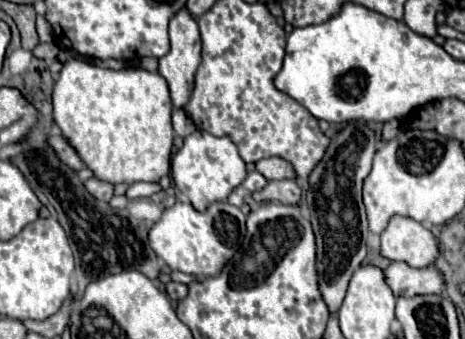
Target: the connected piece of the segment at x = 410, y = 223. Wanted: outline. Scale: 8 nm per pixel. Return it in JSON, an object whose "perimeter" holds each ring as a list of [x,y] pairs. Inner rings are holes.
{"perimeter":[[[394,215],[380,235],[380,255],[390,261],[404,261],[412,267],[426,267],[436,261],[438,245],[422,223]]]}

